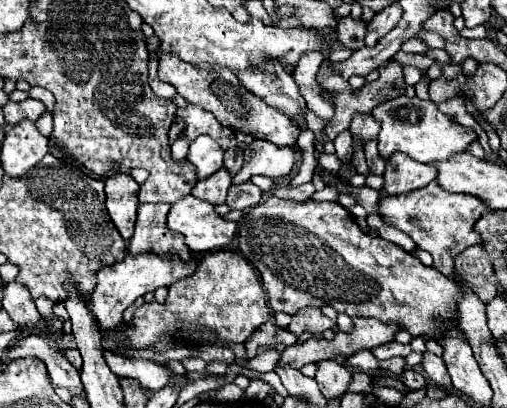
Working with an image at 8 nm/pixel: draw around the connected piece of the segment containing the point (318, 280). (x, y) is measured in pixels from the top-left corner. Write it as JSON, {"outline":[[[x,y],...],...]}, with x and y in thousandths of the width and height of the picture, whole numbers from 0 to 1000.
{"outline":[[[531,478],[519,498],[511,498],[511,502],[487,512],[487,517],[479,522],[479,532],[475,532],[475,542],[471,542],[467,571],[471,571],[471,610],[475,610],[479,630],[483,630],[495,650],[503,645],[499,654],[503,654],[503,659],[511,664],[511,674],[515,674],[515,694],[519,694],[519,708],[527,713],[527,728],[535,733],[535,757],[538,757],[538,762],[562,762],[562,767],[570,767],[570,772],[582,772],[582,767],[586,767],[590,757],[598,757],[598,752],[613,752],[613,748],[621,748],[621,752],[641,752],[641,748],[653,748],[665,767],[684,767],[692,782],[696,782],[696,777],[740,777],[740,782],[748,782],[748,787],[755,787],[755,792],[775,787],[775,792],[787,797],[787,806],[807,811],[815,826],[874,831],[874,826],[882,826],[890,811],[909,816],[905,792],[901,792],[901,777],[897,777],[897,772],[901,772],[901,743],[913,733],[913,708],[909,708],[909,699],[905,699],[901,689],[878,679],[878,674],[866,669],[862,659],[834,650],[819,625],[803,620],[795,605],[787,605],[787,600],[779,600],[779,596],[771,596],[771,591],[759,591],[759,586],[751,586],[751,581],[732,581],[732,576],[716,571],[716,566],[708,561],[704,542],[688,527],[688,517],[684,517],[677,502],[661,498],[661,493],[602,493],[602,498],[590,498],[590,493],[550,488],[550,483],[542,483],[542,478]]]}

